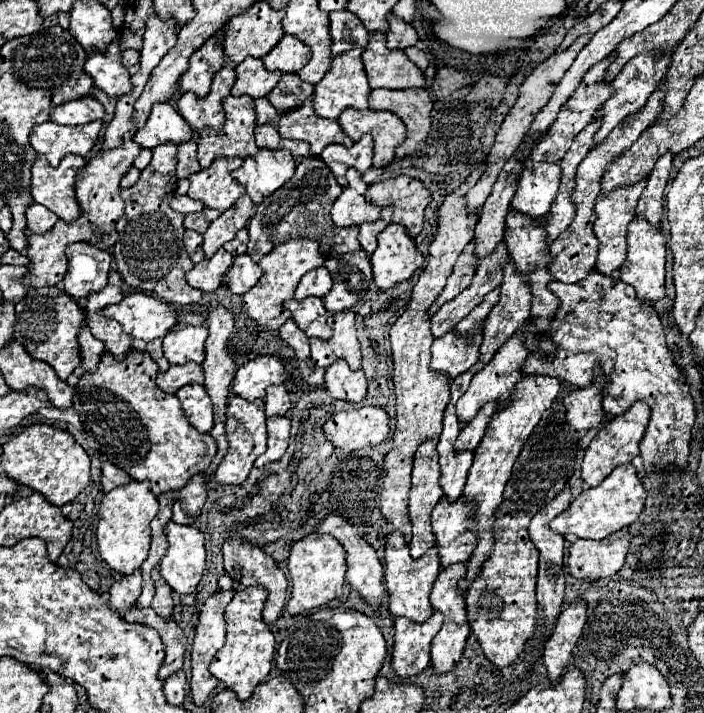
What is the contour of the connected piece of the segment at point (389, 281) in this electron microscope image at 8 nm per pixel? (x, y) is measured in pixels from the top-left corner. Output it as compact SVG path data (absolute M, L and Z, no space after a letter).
M390 223L380 235L378 235L378 249L370 257L372 263L372 273L374 273L374 283L380 291L386 291L414 275L416 269L424 267L424 257L418 253L414 247L414 241L406 235L406 231L400 225Z

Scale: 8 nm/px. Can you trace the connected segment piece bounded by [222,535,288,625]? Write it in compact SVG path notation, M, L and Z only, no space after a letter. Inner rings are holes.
M232 535L232 537L224 539L224 543L222 543L222 555L224 555L224 569L226 569L226 573L230 575L232 581L242 581L244 585L246 583L258 583L260 587L264 587L268 591L268 599L266 599L262 615L264 615L264 621L268 625L272 625L280 617L280 613L282 613L282 609L286 605L288 581L286 581L286 575L282 573L282 569L276 565L276 561L270 555L266 555L260 547L250 545L240 535Z

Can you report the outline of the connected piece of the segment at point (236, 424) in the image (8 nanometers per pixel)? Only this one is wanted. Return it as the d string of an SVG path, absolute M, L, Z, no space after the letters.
M232 397L226 411L226 437L228 437L228 453L222 459L220 467L216 469L214 477L218 483L232 483L240 485L246 481L250 469L254 467L256 457L266 451L266 415L264 415L264 401L248 403L242 397Z

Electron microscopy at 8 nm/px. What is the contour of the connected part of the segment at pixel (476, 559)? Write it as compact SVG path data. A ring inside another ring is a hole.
M524 375L518 381L516 391L512 391L512 395L510 395L512 403L492 417L492 421L488 423L484 439L480 441L480 445L474 451L474 463L468 471L464 497L476 501L476 521L478 521L478 537L480 539L478 539L476 551L470 557L468 573L460 581L462 591L466 591L472 585L472 581L480 573L480 567L482 567L486 555L490 555L490 551L494 547L494 533L492 533L494 513L496 513L498 505L502 503L502 491L504 491L506 481L512 475L512 465L514 465L524 441L532 433L532 429L538 425L542 413L554 403L558 391L560 391L560 379L552 379L552 377L546 377L546 375Z

